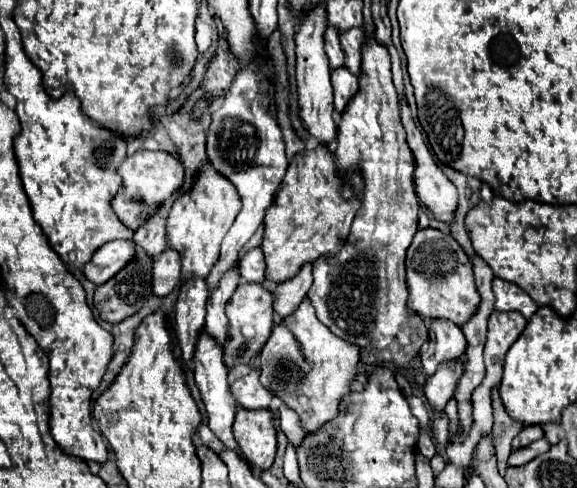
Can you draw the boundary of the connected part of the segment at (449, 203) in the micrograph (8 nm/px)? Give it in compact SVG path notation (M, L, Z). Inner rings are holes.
M414 138L414 144L410 148L416 158L414 190L416 190L420 204L424 204L438 222L452 224L452 218L454 218L454 212L458 206L456 186L436 166L436 162L434 162L428 146L422 142L422 138Z

